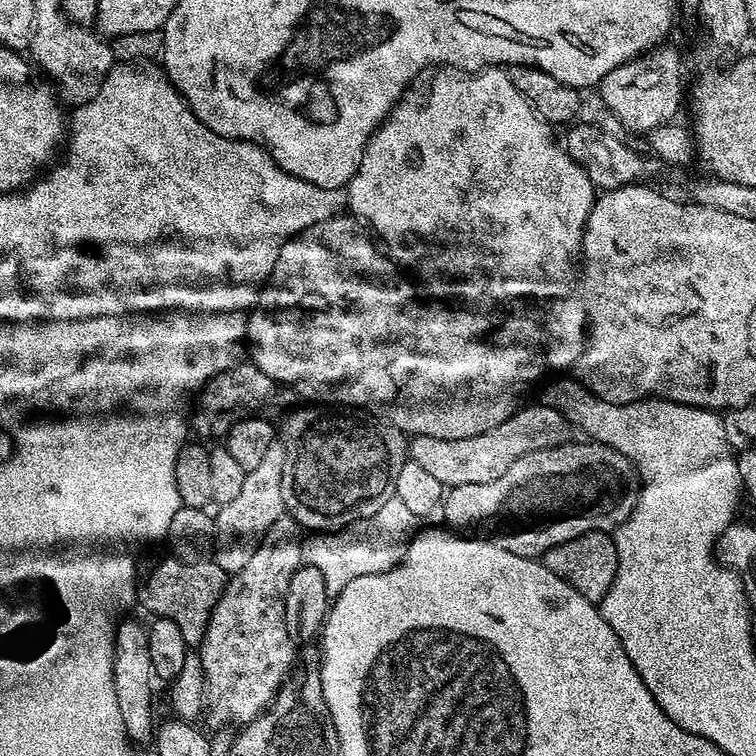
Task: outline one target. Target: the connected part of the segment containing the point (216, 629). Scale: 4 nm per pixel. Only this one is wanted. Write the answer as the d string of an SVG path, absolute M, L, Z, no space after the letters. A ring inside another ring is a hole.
M287 514L280 516L278 522L270 526L250 562L246 562L246 566L242 566L242 570L235 573L226 584L224 593L212 610L204 643L198 648L208 684L214 684L222 698L232 699L230 708L236 708L238 714L246 718L246 724L256 719L271 704L298 664L297 641L292 639L290 630L286 630L286 590L292 575L302 567L304 549L301 537L296 537L301 532L300 525Z

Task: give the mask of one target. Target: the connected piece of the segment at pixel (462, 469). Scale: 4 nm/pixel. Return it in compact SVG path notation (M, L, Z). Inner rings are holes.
M543 402L525 403L516 409L506 422L494 426L494 430L486 430L486 434L474 434L474 438L430 438L429 436L412 436L408 440L408 458L418 462L418 466L426 469L433 478L438 478L448 488L458 486L474 486L474 482L494 482L494 478L502 478L518 458L526 458L526 454L534 454L534 450L546 450L559 444L569 443L574 429L568 420L558 411Z

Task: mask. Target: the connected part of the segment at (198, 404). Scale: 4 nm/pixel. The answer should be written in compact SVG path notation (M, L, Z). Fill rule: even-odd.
M241 362L230 370L218 373L213 380L204 385L195 401L190 424L195 435L197 432L200 436L223 438L232 429L234 422L242 422L246 418L275 421L283 417L286 410L297 403L295 400L298 400L298 396L291 387L280 384L270 374L264 374L262 370L258 370L256 364Z

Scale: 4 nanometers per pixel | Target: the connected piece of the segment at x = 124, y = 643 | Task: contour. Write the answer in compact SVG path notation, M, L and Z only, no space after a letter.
M136 620L117 623L116 658L114 660L114 688L118 694L118 710L122 710L122 722L129 740L140 746L153 739L152 687L158 684L154 662L148 649L148 634L145 625Z

